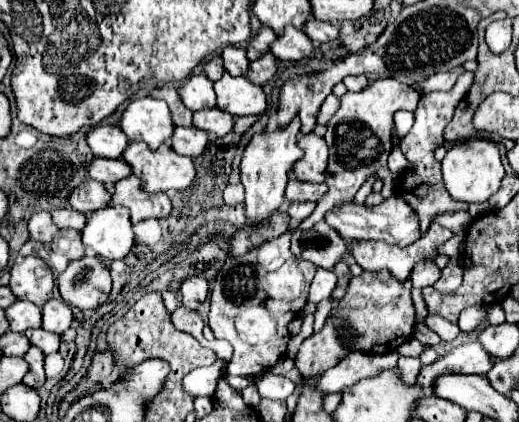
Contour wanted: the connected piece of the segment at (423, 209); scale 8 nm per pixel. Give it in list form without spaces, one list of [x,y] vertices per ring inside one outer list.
[[[462,72],[450,92],[422,94],[422,98],[418,102],[418,108],[414,110],[414,116],[416,116],[414,126],[410,128],[410,132],[400,142],[400,150],[404,152],[410,168],[406,168],[404,174],[400,174],[400,178],[398,178],[396,186],[394,186],[394,194],[404,198],[412,206],[412,210],[416,210],[416,214],[420,218],[420,232],[422,234],[428,230],[430,222],[438,214],[456,212],[456,210],[468,210],[468,204],[448,198],[448,194],[444,190],[442,174],[440,174],[440,162],[434,158],[434,150],[444,144],[444,129],[448,122],[451,121],[460,98],[466,94],[470,84],[472,84],[472,74]]]

